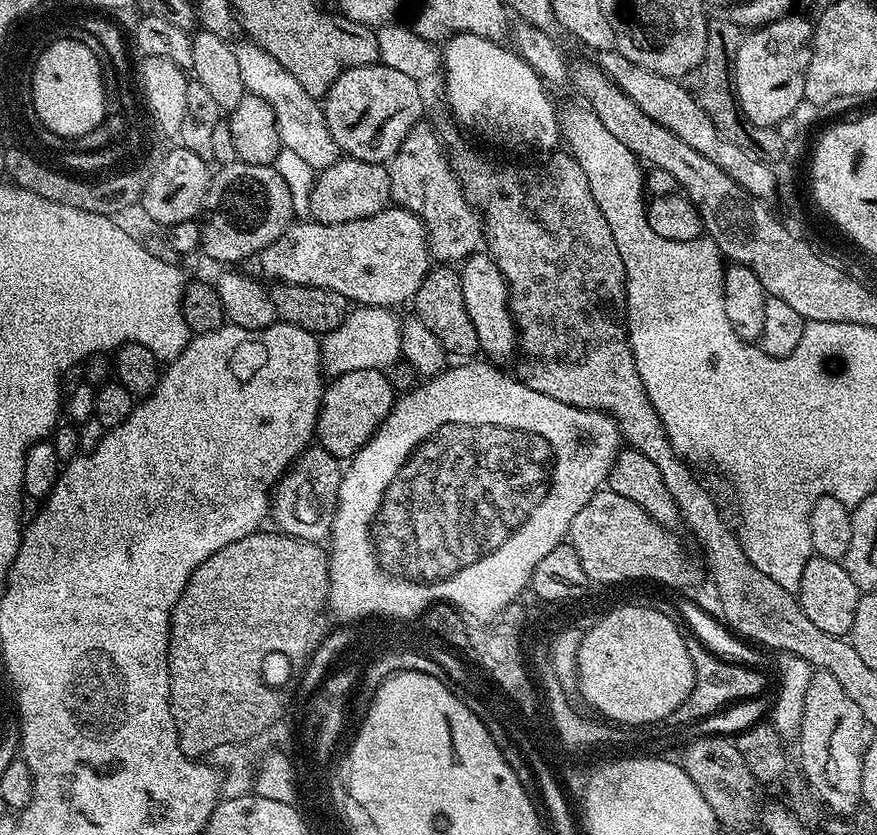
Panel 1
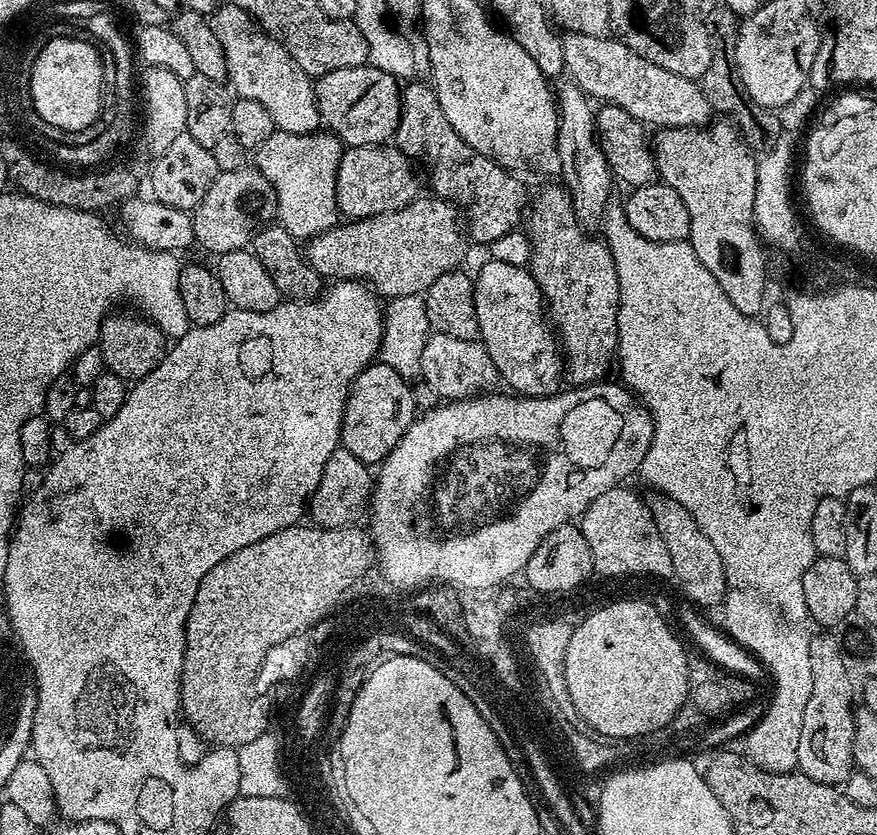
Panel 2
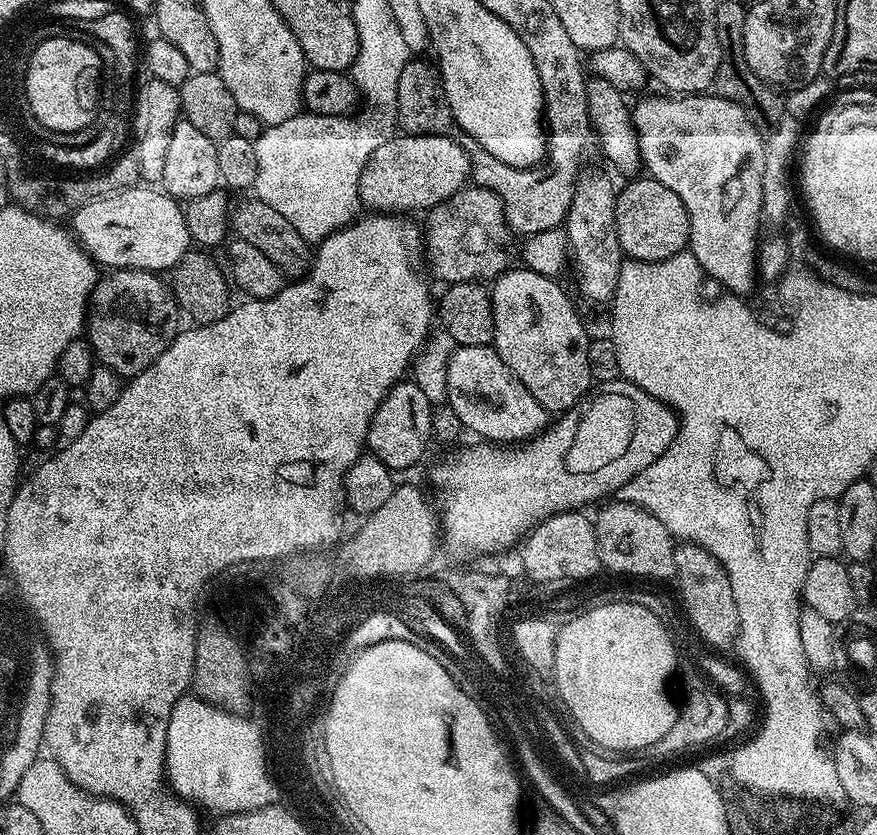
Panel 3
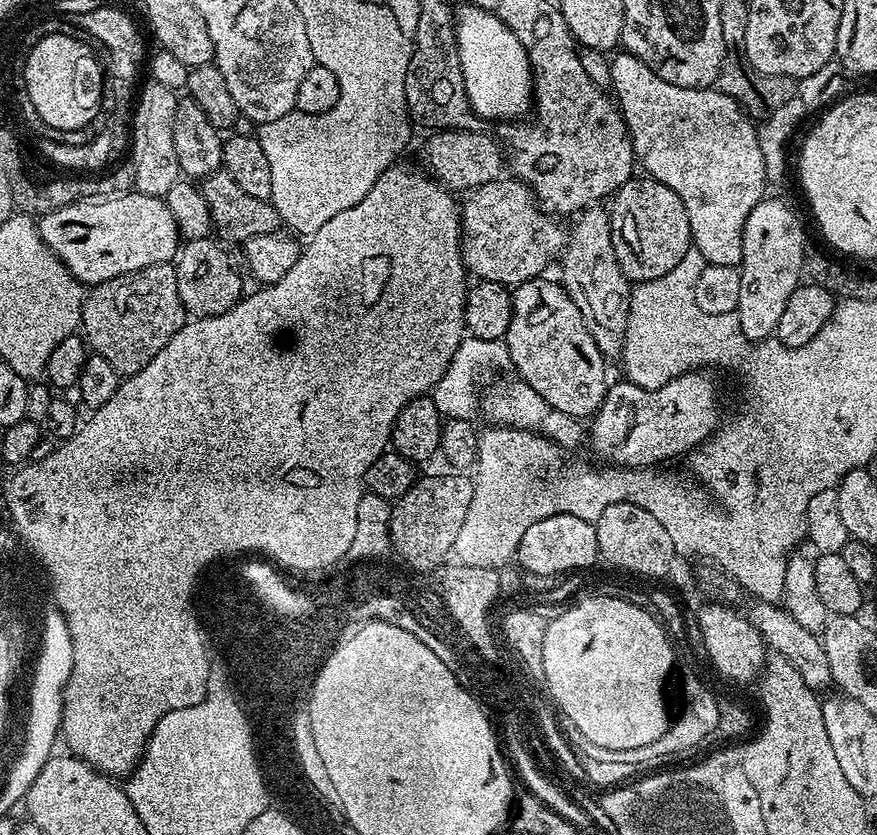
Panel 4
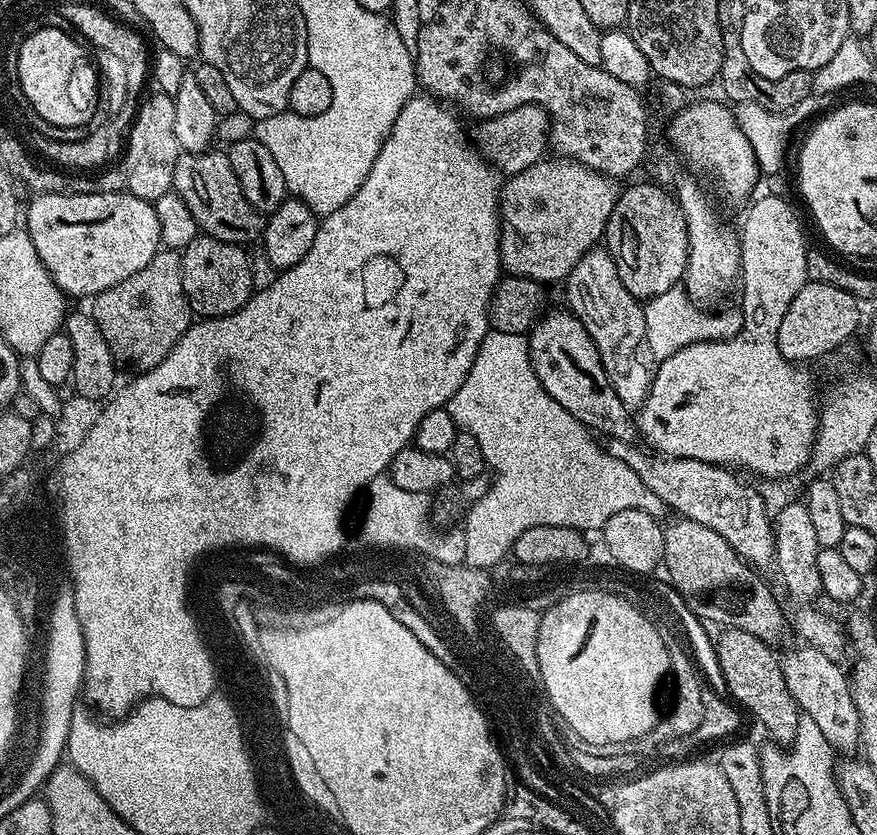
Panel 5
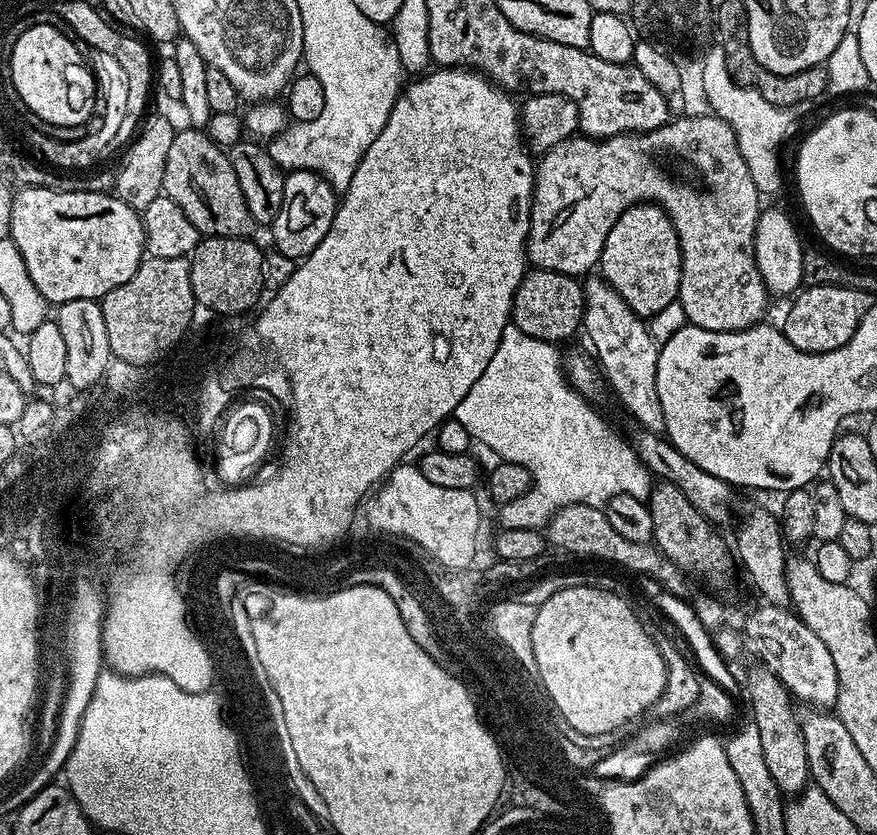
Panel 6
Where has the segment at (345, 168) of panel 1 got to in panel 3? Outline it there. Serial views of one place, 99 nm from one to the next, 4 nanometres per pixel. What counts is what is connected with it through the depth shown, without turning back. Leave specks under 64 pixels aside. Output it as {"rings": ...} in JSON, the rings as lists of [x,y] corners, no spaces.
{"rings":[[[394,134],[366,162],[360,179],[360,203],[365,209],[376,214],[416,214],[431,210],[435,204],[440,204],[450,198],[469,183],[472,175],[472,156],[458,141],[447,136],[409,136]]]}

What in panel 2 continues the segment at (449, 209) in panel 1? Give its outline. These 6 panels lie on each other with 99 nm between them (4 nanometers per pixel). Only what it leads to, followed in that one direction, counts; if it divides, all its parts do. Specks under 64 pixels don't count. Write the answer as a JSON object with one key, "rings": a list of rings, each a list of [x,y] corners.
{"rings":[[[408,82],[403,85],[402,88],[402,99],[400,102],[400,121],[398,122],[398,126],[396,127],[396,134],[394,137],[395,147],[399,148],[401,152],[405,152],[408,156],[408,159],[413,162],[419,162],[421,160],[424,164],[432,164],[432,173],[429,174],[428,180],[432,183],[432,188],[437,197],[442,200],[447,200],[449,204],[455,206],[457,209],[462,210],[464,208],[464,212],[468,215],[468,224],[466,220],[466,232],[469,237],[472,236],[477,240],[480,244],[492,244],[495,240],[500,240],[504,235],[507,234],[508,231],[511,230],[512,227],[515,226],[516,223],[520,220],[520,215],[524,212],[524,203],[529,203],[530,196],[527,196],[524,193],[524,184],[519,180],[521,177],[519,175],[513,174],[511,171],[505,171],[500,164],[496,164],[495,161],[491,160],[490,157],[484,157],[483,154],[479,153],[478,150],[472,149],[465,141],[462,140],[458,136],[458,131],[454,130],[453,126],[450,126],[449,119],[446,118],[446,115],[442,112],[442,106],[439,105],[438,94],[435,92],[433,85],[431,83],[426,82],[426,84],[412,84],[416,82]]]}

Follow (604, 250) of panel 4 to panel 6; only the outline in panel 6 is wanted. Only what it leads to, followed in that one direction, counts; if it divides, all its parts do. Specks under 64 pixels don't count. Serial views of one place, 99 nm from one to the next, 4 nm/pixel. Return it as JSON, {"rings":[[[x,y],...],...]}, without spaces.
{"rings":[[[598,276],[589,277],[584,283],[584,316],[583,316],[583,331],[587,334],[595,352],[598,354],[596,357],[597,363],[601,369],[609,389],[613,390],[617,398],[620,400],[621,404],[628,410],[629,414],[636,420],[636,424],[639,427],[646,429],[648,432],[652,432],[656,435],[661,435],[665,433],[665,415],[662,413],[662,406],[658,402],[658,392],[657,392],[657,354],[659,352],[659,345],[657,341],[652,339],[652,335],[649,334],[647,323],[638,315],[634,314],[632,310],[628,307],[626,302],[623,301],[622,296],[618,294],[612,287],[608,286],[605,281]]]}

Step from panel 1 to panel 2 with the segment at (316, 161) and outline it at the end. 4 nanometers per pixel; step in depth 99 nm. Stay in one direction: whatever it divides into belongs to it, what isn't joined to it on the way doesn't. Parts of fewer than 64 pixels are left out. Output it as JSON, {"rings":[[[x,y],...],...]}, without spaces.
{"rings":[[[224,2],[214,13],[214,27],[226,54],[227,83],[230,88],[232,84],[231,91],[236,91],[237,97],[262,102],[281,132],[307,136],[321,127],[313,77],[304,73],[302,66],[290,58],[273,36],[260,29],[253,16],[230,2]]]}

